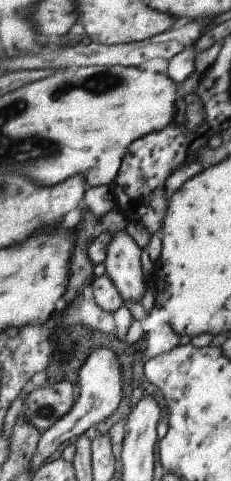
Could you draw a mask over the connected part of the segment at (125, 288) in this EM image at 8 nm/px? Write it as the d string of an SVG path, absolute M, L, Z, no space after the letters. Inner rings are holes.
M126 231L113 233L113 242L109 245L106 258L105 272L115 283L124 300L143 300L143 294L150 289L146 282L141 266L142 248Z

